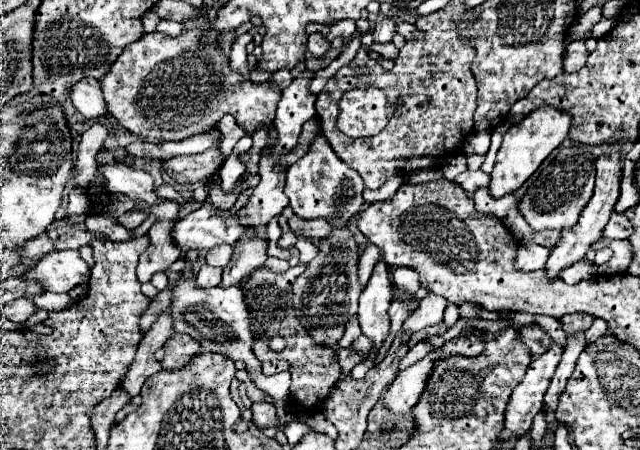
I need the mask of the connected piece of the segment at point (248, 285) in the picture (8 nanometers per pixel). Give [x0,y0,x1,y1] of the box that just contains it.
[240,264,304,338]

